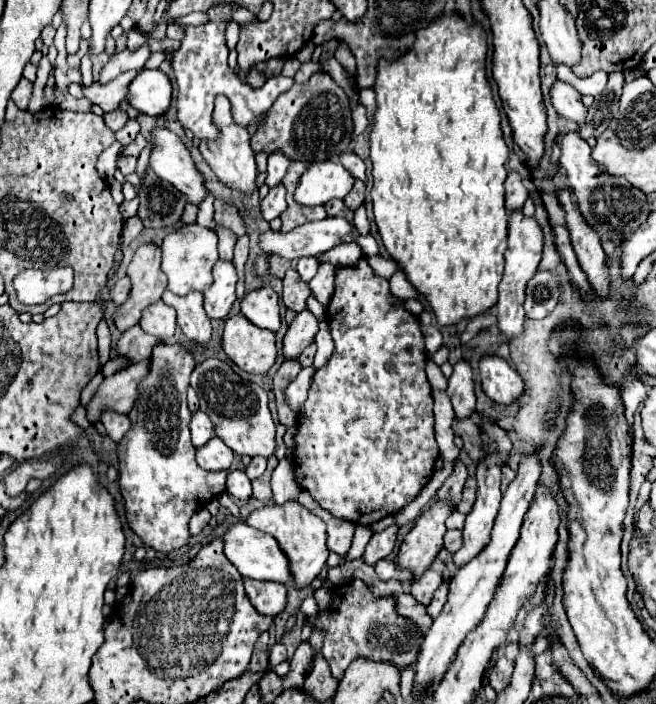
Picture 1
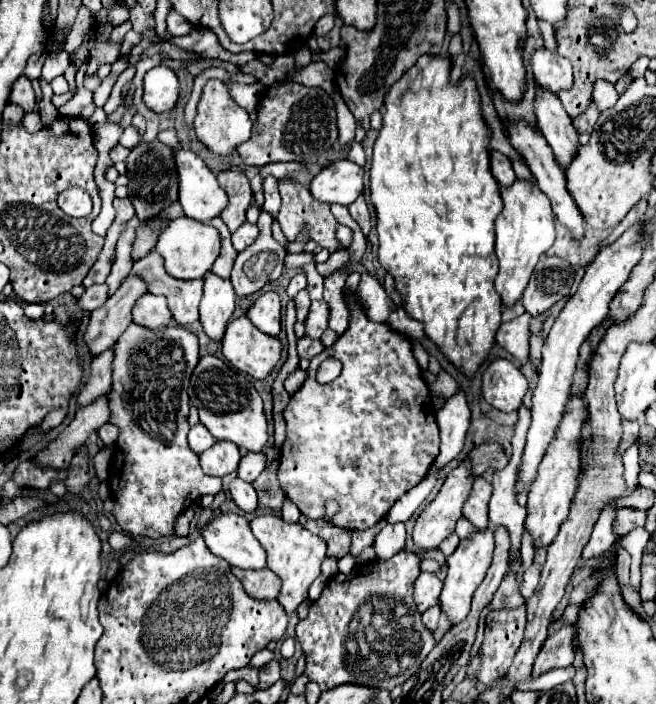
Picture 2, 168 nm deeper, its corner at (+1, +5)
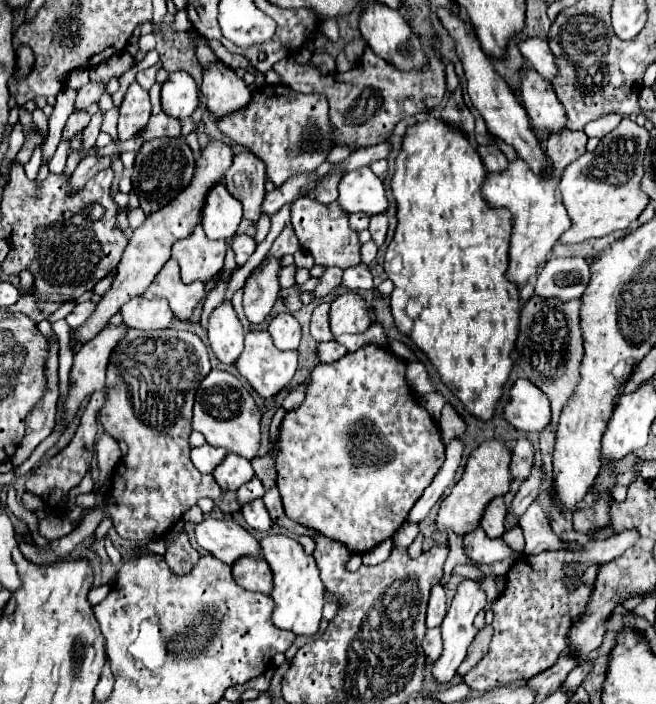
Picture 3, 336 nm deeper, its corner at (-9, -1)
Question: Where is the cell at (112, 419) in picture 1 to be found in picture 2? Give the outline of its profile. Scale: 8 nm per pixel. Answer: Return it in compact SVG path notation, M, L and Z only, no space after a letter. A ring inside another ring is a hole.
M103 424L99 430L97 430L97 436L103 440L103 444L105 446L113 446L115 442L117 442L117 434L119 434L119 430L113 426L113 424Z

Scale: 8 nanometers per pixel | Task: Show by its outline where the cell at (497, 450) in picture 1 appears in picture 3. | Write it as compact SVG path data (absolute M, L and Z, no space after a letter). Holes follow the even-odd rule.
M471 578L463 580L463 582L459 584L459 588L457 588L453 600L451 600L451 604L449 604L447 616L445 616L445 620L443 620L443 624L441 624L441 630L443 630L443 654L439 656L439 660L437 660L435 666L433 666L433 676L435 676L437 682L441 682L441 684L445 684L445 682L449 682L449 680L453 678L455 670L459 668L459 664L463 662L463 658L465 658L465 654L467 654L469 644L473 642L473 638L475 638L475 634L477 634L475 616L477 616L477 612L479 612L481 608L485 608L485 604L487 604L487 596L485 596L485 590L481 588L481 584L483 584L483 580L471 580Z

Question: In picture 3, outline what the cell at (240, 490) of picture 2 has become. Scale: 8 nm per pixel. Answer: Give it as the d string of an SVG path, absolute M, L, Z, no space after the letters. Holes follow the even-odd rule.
M251 500L247 504L243 504L241 508L245 522L261 532L267 532L271 528L271 518L267 514L267 508L263 506L263 500Z

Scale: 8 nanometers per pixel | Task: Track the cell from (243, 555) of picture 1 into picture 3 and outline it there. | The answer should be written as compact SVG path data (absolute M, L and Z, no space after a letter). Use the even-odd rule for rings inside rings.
M205 518L195 526L197 544L225 564L235 564L241 558L263 558L259 540L235 520Z

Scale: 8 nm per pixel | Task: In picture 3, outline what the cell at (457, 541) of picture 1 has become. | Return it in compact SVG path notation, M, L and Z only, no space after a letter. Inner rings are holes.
M449 534L449 556L447 556L447 562L445 562L445 574L449 576L451 570L457 566L457 564L467 564L471 562L465 554L465 548L463 548L463 538L457 536L457 534Z

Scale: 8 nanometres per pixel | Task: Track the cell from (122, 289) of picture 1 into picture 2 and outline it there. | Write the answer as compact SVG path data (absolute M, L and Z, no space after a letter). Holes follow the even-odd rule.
M97 284L87 288L79 298L77 298L77 310L81 312L93 312L95 308L103 306L107 300L107 284Z

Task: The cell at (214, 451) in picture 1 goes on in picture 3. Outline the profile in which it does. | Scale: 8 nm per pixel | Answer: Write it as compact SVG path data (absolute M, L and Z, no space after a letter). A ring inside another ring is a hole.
M227 454L225 460L213 470L213 478L223 490L239 490L241 484L253 478L253 466L243 456Z

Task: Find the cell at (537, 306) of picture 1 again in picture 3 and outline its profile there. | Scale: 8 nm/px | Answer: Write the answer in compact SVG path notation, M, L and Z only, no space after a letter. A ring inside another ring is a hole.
M551 258L539 272L535 296L569 302L581 298L589 284L589 264L585 258Z

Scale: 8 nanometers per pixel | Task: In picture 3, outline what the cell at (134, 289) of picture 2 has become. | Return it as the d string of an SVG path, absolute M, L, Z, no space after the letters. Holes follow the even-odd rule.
M105 326L93 340L89 340L79 354L75 354L73 368L71 368L71 380L75 382L73 388L69 388L69 398L65 402L67 410L67 424L73 420L81 400L85 396L91 396L93 390L101 390L105 386L105 374L107 364L113 348L119 344L119 340L127 334L129 326Z

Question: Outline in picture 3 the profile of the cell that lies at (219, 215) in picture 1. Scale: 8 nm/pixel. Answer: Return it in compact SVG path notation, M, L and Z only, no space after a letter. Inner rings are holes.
M241 152L233 158L225 174L227 190L243 204L243 218L257 222L265 198L265 166L251 152Z

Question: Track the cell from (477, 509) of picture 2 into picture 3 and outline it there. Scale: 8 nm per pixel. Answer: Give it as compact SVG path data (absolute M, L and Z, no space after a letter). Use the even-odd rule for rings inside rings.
M497 496L497 498L493 498L487 504L479 526L485 530L487 536L499 538L499 536L503 536L503 520L505 520L505 514L507 514L507 506L505 506L503 498Z

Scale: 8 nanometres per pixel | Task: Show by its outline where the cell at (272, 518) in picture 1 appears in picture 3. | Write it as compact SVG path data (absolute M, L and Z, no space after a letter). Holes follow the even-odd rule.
M267 534L265 538L261 538L261 548L263 548L265 560L273 570L275 586L273 586L271 598L275 602L275 610L273 610L275 626L283 630L291 630L295 634L313 636L319 630L321 608L325 604L325 598L323 598L325 586L323 586L315 556L307 554L297 540L285 534Z

